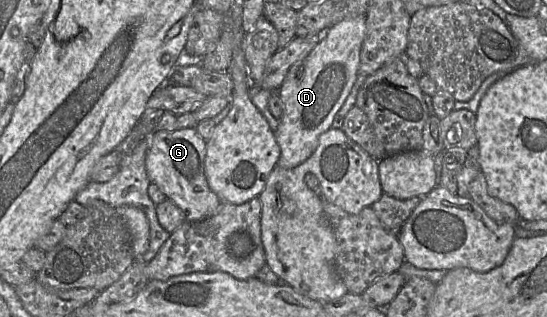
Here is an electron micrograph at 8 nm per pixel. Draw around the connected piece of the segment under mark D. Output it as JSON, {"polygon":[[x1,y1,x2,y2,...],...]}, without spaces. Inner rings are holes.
{"polygon":[[366,16,343,20,329,27,309,55,302,62,295,63,290,68,279,88,279,96,284,110,281,118,278,119,278,128,274,132,281,150,278,166,291,169,303,163,317,148,319,136,331,128,335,115,356,82,360,65,360,51,365,34]]}

